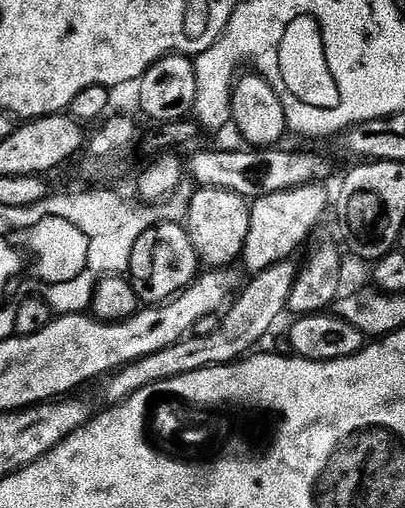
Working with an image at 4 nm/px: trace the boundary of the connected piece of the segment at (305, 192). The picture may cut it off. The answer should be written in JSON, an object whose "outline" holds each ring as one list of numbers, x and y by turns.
{"outline":[[319,184,298,186,254,199,250,203,249,236,245,236,241,266,251,270,252,275,257,275,273,264,288,261,292,257,291,253,314,232,315,225,322,220,327,210,327,194,323,189]]}

